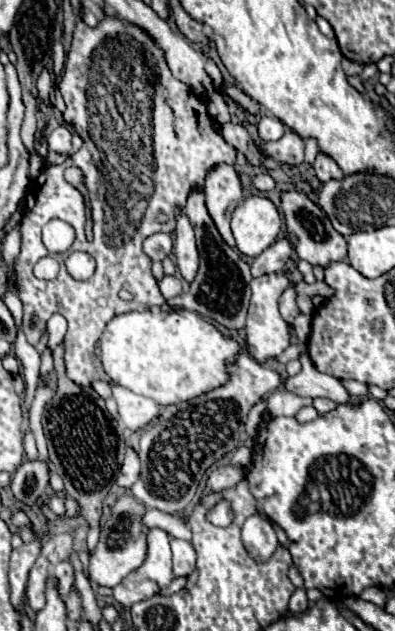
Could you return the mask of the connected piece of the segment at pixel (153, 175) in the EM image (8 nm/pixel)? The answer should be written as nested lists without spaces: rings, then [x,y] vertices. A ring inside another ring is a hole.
[[[110,17],[104,19],[102,23],[98,23],[96,29],[90,29],[86,25],[82,25],[82,21],[78,21],[78,27],[74,31],[74,41],[64,65],[64,73],[58,81],[58,89],[64,97],[66,103],[66,111],[64,111],[64,121],[68,125],[72,125],[80,137],[84,137],[84,145],[78,153],[72,153],[62,165],[44,167],[44,173],[40,173],[32,183],[30,183],[30,191],[26,195],[26,207],[24,207],[24,217],[20,221],[20,229],[22,229],[22,251],[16,259],[16,281],[18,281],[18,297],[24,303],[24,317],[22,317],[22,331],[28,339],[30,345],[36,345],[46,329],[46,321],[54,315],[60,313],[66,317],[68,321],[68,333],[64,337],[64,363],[66,363],[66,375],[82,385],[82,387],[90,387],[92,381],[106,381],[108,385],[116,385],[102,369],[100,357],[94,353],[94,347],[106,327],[106,323],[120,313],[128,313],[128,311],[144,311],[144,309],[152,309],[152,307],[162,307],[166,301],[158,289],[156,279],[152,277],[152,261],[142,253],[142,241],[158,231],[164,233],[172,233],[174,231],[174,205],[184,207],[186,205],[186,197],[190,193],[192,187],[202,187],[202,179],[206,175],[206,171],[210,171],[210,167],[214,167],[216,163],[236,163],[236,149],[230,147],[222,135],[218,133],[218,127],[212,123],[210,115],[206,113],[206,103],[194,95],[194,91],[190,91],[190,87],[186,87],[184,83],[178,83],[178,79],[174,79],[170,75],[170,69],[166,67],[166,59],[162,55],[162,51],[158,51],[158,47],[154,47],[154,41],[144,33],[138,31],[138,27],[134,25],[122,25],[122,21],[118,17]],[[156,77],[158,77],[158,89],[164,93],[170,109],[172,109],[172,127],[174,127],[174,137],[166,139],[158,149],[154,149],[152,143],[152,93],[156,87]],[[90,139],[94,141],[94,145],[98,147],[100,155],[96,151],[92,151],[94,147],[90,145]],[[66,167],[80,167],[84,177],[86,177],[86,187],[90,191],[90,199],[92,199],[92,217],[94,217],[94,239],[84,247],[84,249],[70,249],[72,251],[86,251],[88,255],[92,255],[98,261],[96,273],[92,275],[92,279],[88,281],[74,281],[66,267],[62,267],[62,259],[66,259],[66,255],[56,255],[56,259],[60,261],[60,275],[54,281],[42,281],[36,279],[32,273],[34,263],[46,255],[52,255],[40,239],[42,227],[50,221],[50,219],[62,219],[68,225],[74,227],[76,231],[76,241],[74,243],[86,243],[86,235],[84,235],[84,221],[86,221],[86,203],[82,193],[72,187],[66,179],[64,179],[64,169]],[[106,195],[118,195],[118,199],[122,199],[122,195],[126,195],[126,207],[128,211],[114,211],[106,199]],[[158,213],[166,213],[168,221],[166,223],[158,223],[156,215]],[[120,289],[128,289],[130,293],[134,293],[134,301],[122,301],[118,297]],[[32,317],[38,319],[36,327],[30,327]]]

